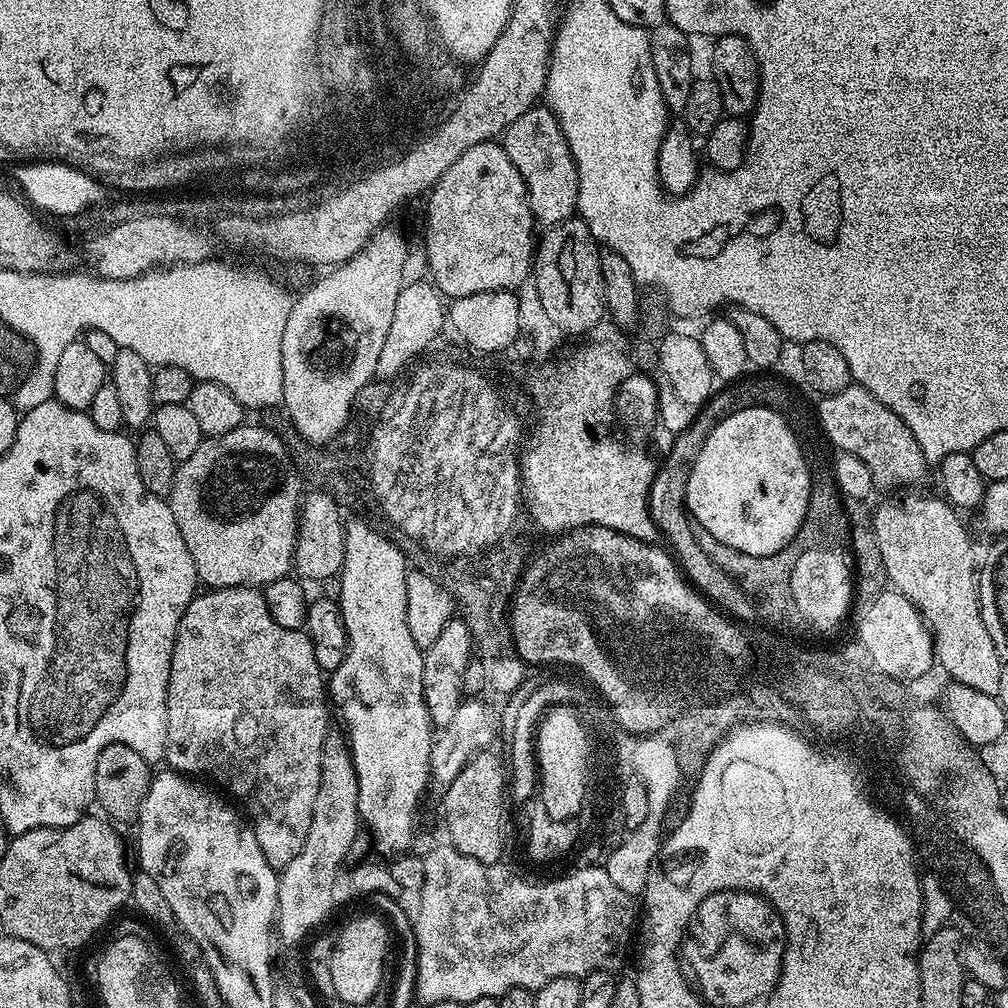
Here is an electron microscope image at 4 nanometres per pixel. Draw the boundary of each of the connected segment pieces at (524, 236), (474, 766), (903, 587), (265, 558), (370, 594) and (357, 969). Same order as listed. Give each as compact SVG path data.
M487 140L478 146L470 146L470 150L462 153L458 162L454 162L454 166L450 166L450 170L446 170L446 174L442 174L442 178L438 178L438 182L432 185L426 199L428 199L428 217L424 220L424 252L428 255L428 272L432 275L428 276L438 290L443 290L449 294L452 300L457 300L458 298L466 298L470 294L516 290L521 283L529 279L530 273L533 271L534 259L532 208L528 205L528 191L524 185L522 174L514 166L514 162L510 162L503 143L496 140Z
M477 752L442 796L444 824L452 839L449 840L451 847L483 864L501 863L508 844L510 800L506 795L506 764L493 752Z
M920 490L909 491L908 497L900 494L897 500L882 501L880 505L875 505L872 513L872 525L878 538L878 550L882 550L882 562L886 566L889 585L901 592L920 611L932 634L935 663L946 669L949 681L996 697L1002 661L998 650L994 650L994 638L990 638L986 622L982 622L978 560L972 557L972 540L960 521L961 513L947 500L939 495L923 496L916 491Z
M245 422L239 424L234 430L230 430L230 434L205 438L198 446L198 450L194 450L194 454L190 454L190 458L177 463L174 482L166 497L169 506L172 507L174 522L178 522L178 530L182 530L182 542L186 542L186 550L190 550L190 558L194 558L197 581L209 589L243 588L245 586L263 586L289 575L293 571L296 559L296 529L302 515L302 497L305 492L306 481L300 475L300 471L296 469L296 463L292 461L292 455L288 453L288 448L263 423Z
M356 520L352 525L343 529L344 534L344 564L340 568L339 578L341 580L341 596L338 601L338 611L342 621L342 627L346 633L346 651L338 667L334 669L330 676L330 704L340 715L340 720L344 723L342 727L343 735L346 737L346 743L352 761L354 770L358 778L358 810L363 827L368 832L371 843L374 848L381 852L387 858L395 858L401 854L407 853L412 844L412 839L416 836L416 811L420 808L420 799L430 788L429 776L431 774L430 754L434 741L434 725L430 714L428 713L428 703L424 697L424 683L422 682L422 666L424 665L424 653L414 642L410 635L410 626L406 626L406 574L410 570L403 554L393 551L386 535L377 530L371 523Z
M371 915L350 921L336 936L334 954L330 958L330 982L334 982L335 999L344 1004L364 1004L374 999L384 980L390 929L379 915Z

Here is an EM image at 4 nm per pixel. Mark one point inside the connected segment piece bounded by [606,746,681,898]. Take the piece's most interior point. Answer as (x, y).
(629, 865)

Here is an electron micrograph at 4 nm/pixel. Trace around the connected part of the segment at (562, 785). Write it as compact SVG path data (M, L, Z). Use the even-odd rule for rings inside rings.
M558 706L548 709L536 729L536 767L538 799L546 806L546 814L550 814L550 818L561 820L564 816L572 816L575 808L580 808L580 792L584 787L584 758L586 758L586 745L582 742L579 724L571 714L563 712Z

